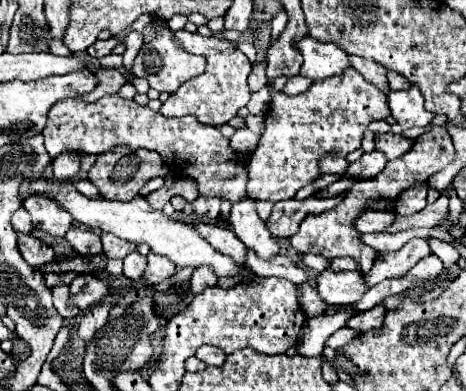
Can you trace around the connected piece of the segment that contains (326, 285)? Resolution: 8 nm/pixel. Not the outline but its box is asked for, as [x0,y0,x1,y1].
[316,271,368,305]

